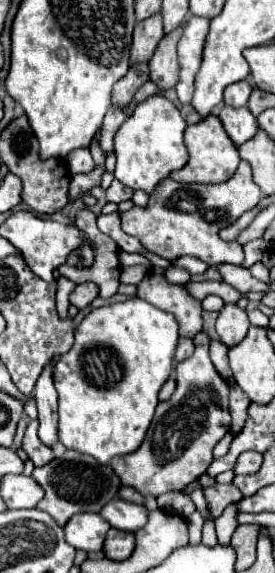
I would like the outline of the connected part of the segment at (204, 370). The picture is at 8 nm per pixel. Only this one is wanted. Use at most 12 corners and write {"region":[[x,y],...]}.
{"region":[[199,332],[139,452],[113,464],[143,496],[205,474],[231,426]]}

